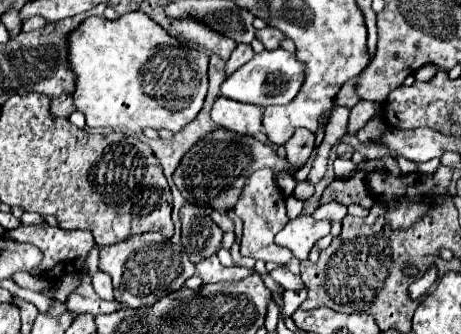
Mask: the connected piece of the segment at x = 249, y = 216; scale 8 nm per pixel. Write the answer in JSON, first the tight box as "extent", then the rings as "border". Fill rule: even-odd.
{"extent":[234,168,292,264],"border":[[[264,168],[264,170],[256,170],[244,186],[244,192],[238,200],[238,204],[234,206],[234,212],[244,220],[244,234],[240,240],[240,254],[242,256],[250,256],[254,260],[264,260],[264,262],[276,262],[276,264],[288,264],[288,260],[292,258],[292,252],[280,248],[274,244],[274,236],[278,230],[282,230],[288,224],[288,216],[286,216],[286,204],[284,204],[284,196],[282,192],[274,186],[274,178],[272,178],[272,170]]]}

